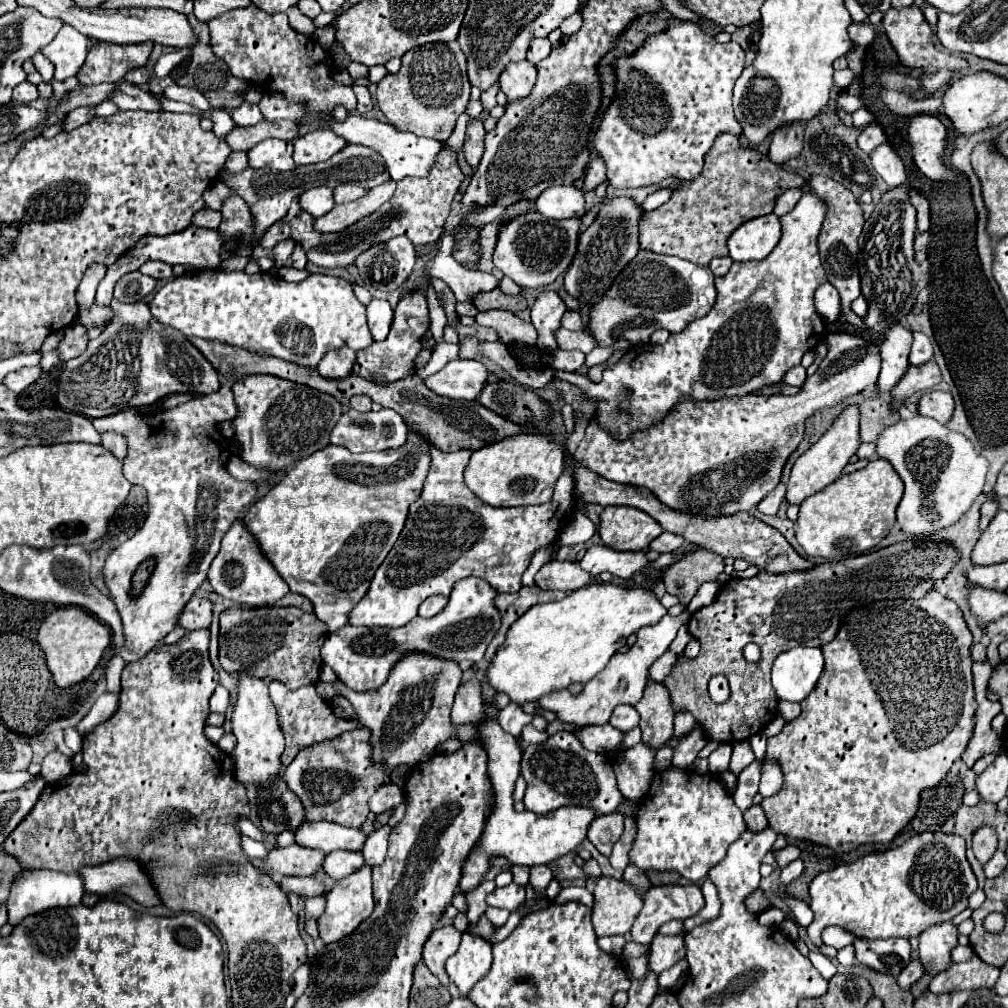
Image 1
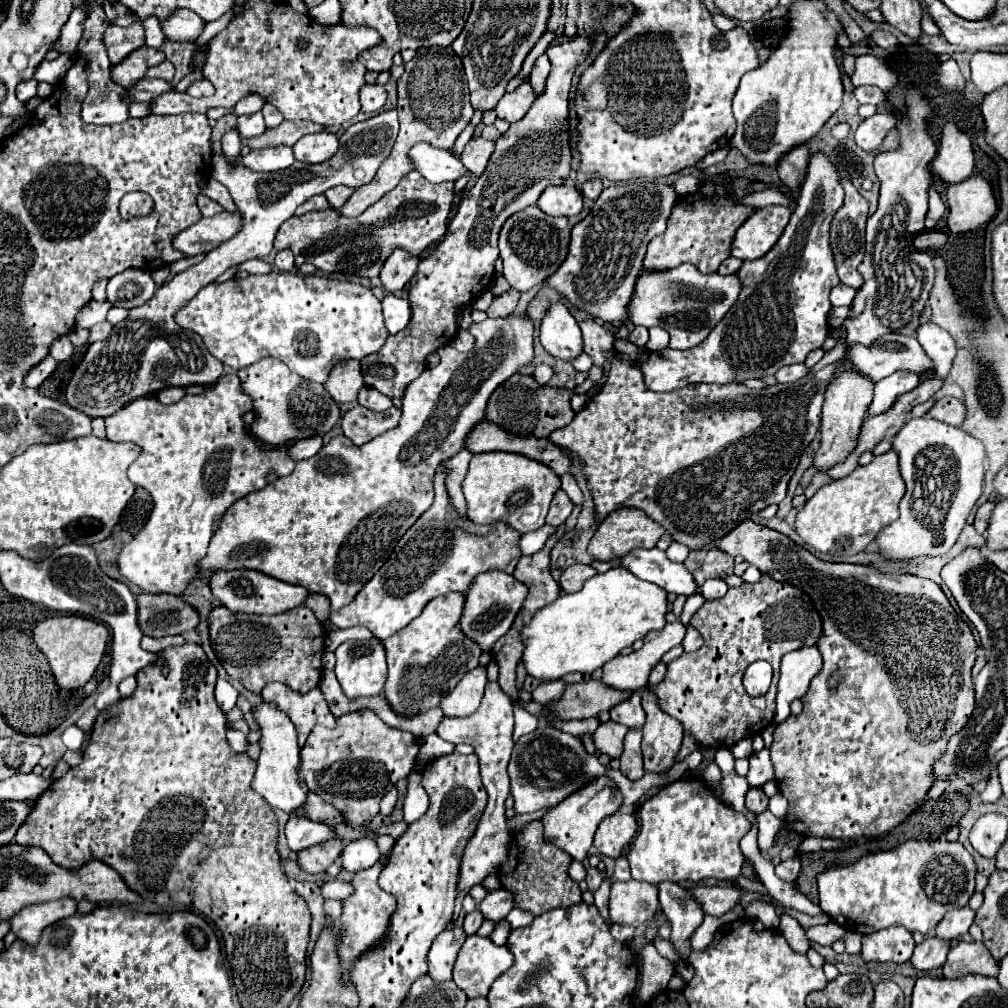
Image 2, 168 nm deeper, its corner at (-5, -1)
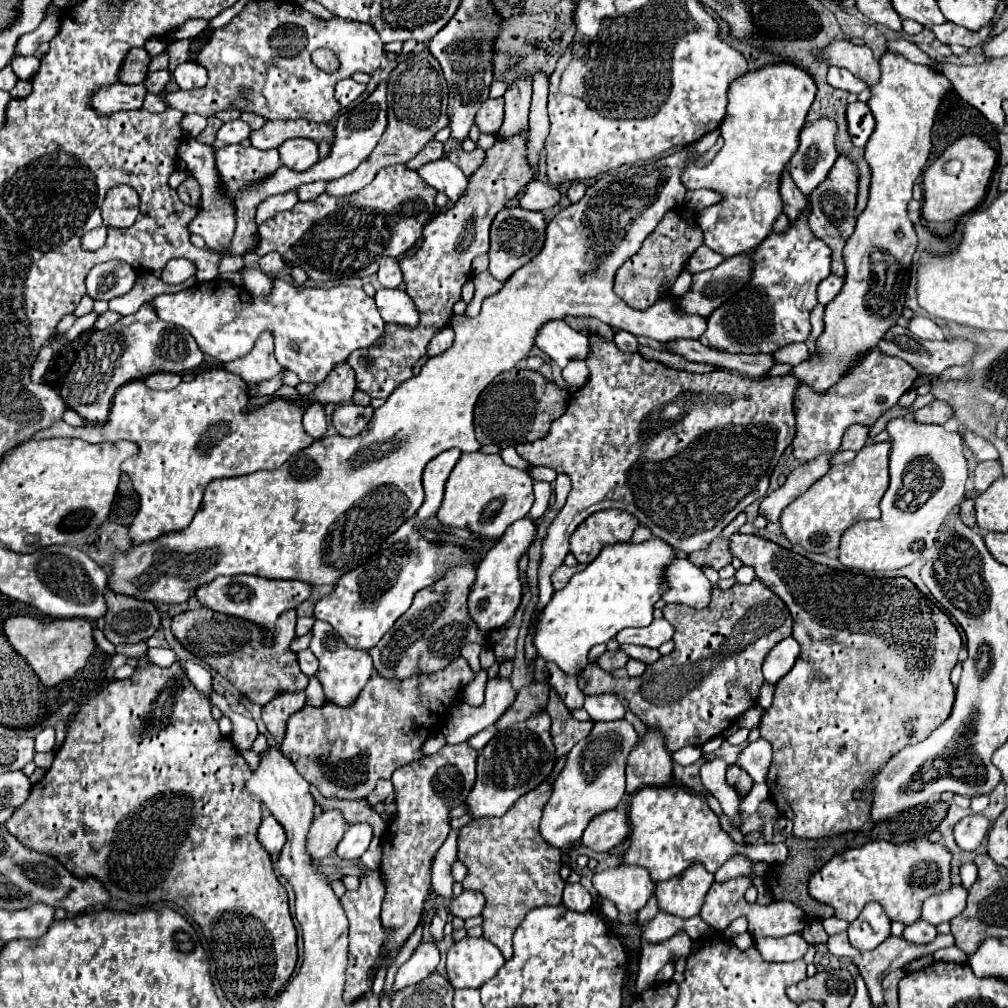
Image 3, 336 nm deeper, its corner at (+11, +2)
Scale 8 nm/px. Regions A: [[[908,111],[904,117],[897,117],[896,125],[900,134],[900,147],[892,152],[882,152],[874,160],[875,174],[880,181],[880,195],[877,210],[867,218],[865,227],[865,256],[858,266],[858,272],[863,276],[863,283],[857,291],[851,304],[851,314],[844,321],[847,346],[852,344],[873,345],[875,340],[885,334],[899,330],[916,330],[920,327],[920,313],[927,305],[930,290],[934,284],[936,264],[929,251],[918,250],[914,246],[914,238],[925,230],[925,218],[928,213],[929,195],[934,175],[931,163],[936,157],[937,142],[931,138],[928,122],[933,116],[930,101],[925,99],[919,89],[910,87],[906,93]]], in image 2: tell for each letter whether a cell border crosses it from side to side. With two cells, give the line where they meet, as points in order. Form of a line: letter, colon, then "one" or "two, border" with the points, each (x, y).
A: one

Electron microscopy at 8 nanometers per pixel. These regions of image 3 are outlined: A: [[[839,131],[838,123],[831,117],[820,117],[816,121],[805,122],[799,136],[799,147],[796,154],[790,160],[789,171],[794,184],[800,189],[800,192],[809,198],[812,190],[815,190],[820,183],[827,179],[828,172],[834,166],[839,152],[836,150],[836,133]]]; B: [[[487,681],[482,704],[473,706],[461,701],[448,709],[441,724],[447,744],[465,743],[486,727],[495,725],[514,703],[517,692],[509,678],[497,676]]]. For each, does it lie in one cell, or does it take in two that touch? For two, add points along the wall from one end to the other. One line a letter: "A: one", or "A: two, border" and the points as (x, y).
A: one
B: one

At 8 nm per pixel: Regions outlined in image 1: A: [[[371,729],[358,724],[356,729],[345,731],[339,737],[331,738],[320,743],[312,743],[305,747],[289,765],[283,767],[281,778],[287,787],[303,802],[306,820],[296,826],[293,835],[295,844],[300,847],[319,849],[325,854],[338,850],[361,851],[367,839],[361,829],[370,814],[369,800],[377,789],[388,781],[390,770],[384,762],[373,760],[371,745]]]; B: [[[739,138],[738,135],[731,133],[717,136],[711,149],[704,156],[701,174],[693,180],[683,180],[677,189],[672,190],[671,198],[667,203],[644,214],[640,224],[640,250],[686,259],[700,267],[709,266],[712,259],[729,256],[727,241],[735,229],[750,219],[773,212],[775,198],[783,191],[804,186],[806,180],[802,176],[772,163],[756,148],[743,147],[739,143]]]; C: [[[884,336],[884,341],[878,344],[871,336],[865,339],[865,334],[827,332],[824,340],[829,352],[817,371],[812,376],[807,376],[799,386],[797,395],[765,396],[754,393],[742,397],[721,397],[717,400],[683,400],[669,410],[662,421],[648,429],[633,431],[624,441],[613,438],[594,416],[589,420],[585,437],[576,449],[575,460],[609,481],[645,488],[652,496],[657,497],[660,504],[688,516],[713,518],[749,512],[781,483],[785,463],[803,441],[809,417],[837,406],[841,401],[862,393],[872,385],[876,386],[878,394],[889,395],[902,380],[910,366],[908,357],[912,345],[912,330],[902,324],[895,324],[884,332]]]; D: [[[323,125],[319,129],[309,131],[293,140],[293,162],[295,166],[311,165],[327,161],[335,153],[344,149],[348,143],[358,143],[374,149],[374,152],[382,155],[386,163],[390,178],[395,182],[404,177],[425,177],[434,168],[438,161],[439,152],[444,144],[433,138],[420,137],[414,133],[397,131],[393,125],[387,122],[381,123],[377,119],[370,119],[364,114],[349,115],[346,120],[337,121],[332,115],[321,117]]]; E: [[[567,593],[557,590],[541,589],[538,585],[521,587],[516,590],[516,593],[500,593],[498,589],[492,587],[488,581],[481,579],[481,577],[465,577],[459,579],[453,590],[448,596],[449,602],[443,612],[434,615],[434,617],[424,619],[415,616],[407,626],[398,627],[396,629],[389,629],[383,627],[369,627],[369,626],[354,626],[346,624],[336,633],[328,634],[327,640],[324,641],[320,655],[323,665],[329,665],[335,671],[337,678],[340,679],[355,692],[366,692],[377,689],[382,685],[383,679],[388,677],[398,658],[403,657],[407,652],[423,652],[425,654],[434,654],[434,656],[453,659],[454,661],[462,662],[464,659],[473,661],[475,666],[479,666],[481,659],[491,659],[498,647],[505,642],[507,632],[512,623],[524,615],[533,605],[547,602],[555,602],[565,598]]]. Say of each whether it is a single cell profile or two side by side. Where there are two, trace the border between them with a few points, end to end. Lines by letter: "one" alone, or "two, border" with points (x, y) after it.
A: two, border (305, 820), (335, 821), (344, 827), (360, 829)
B: one
C: two, border (880, 344), (881, 367), (876, 385)
D: two, border (325, 126), (337, 135), (348, 142)
E: two, border (500, 594), (494, 601), (500, 612), (501, 623), (487, 646), (487, 656)

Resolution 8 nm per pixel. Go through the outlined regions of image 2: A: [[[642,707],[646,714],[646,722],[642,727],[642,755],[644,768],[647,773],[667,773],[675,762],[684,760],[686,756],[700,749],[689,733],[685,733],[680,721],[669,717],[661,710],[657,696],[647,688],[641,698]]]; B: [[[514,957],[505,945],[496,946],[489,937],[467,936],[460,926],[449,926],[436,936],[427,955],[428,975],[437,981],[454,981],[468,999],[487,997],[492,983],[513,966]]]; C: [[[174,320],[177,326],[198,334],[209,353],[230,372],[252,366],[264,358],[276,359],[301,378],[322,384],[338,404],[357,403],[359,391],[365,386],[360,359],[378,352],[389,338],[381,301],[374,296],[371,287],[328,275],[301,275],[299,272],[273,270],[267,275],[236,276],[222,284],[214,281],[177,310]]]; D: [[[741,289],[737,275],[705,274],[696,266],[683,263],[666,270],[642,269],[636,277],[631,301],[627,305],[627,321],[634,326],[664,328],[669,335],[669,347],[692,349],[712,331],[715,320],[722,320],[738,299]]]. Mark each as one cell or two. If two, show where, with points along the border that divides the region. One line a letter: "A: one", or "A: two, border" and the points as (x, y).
A: two, border (684, 732), (679, 749), (674, 757), (675, 761)
B: two, border (467, 936), (457, 951), (452, 966), (453, 980)
C: two, border (359, 360), (347, 357), (337, 362), (331, 368), (323, 385)
D: one

